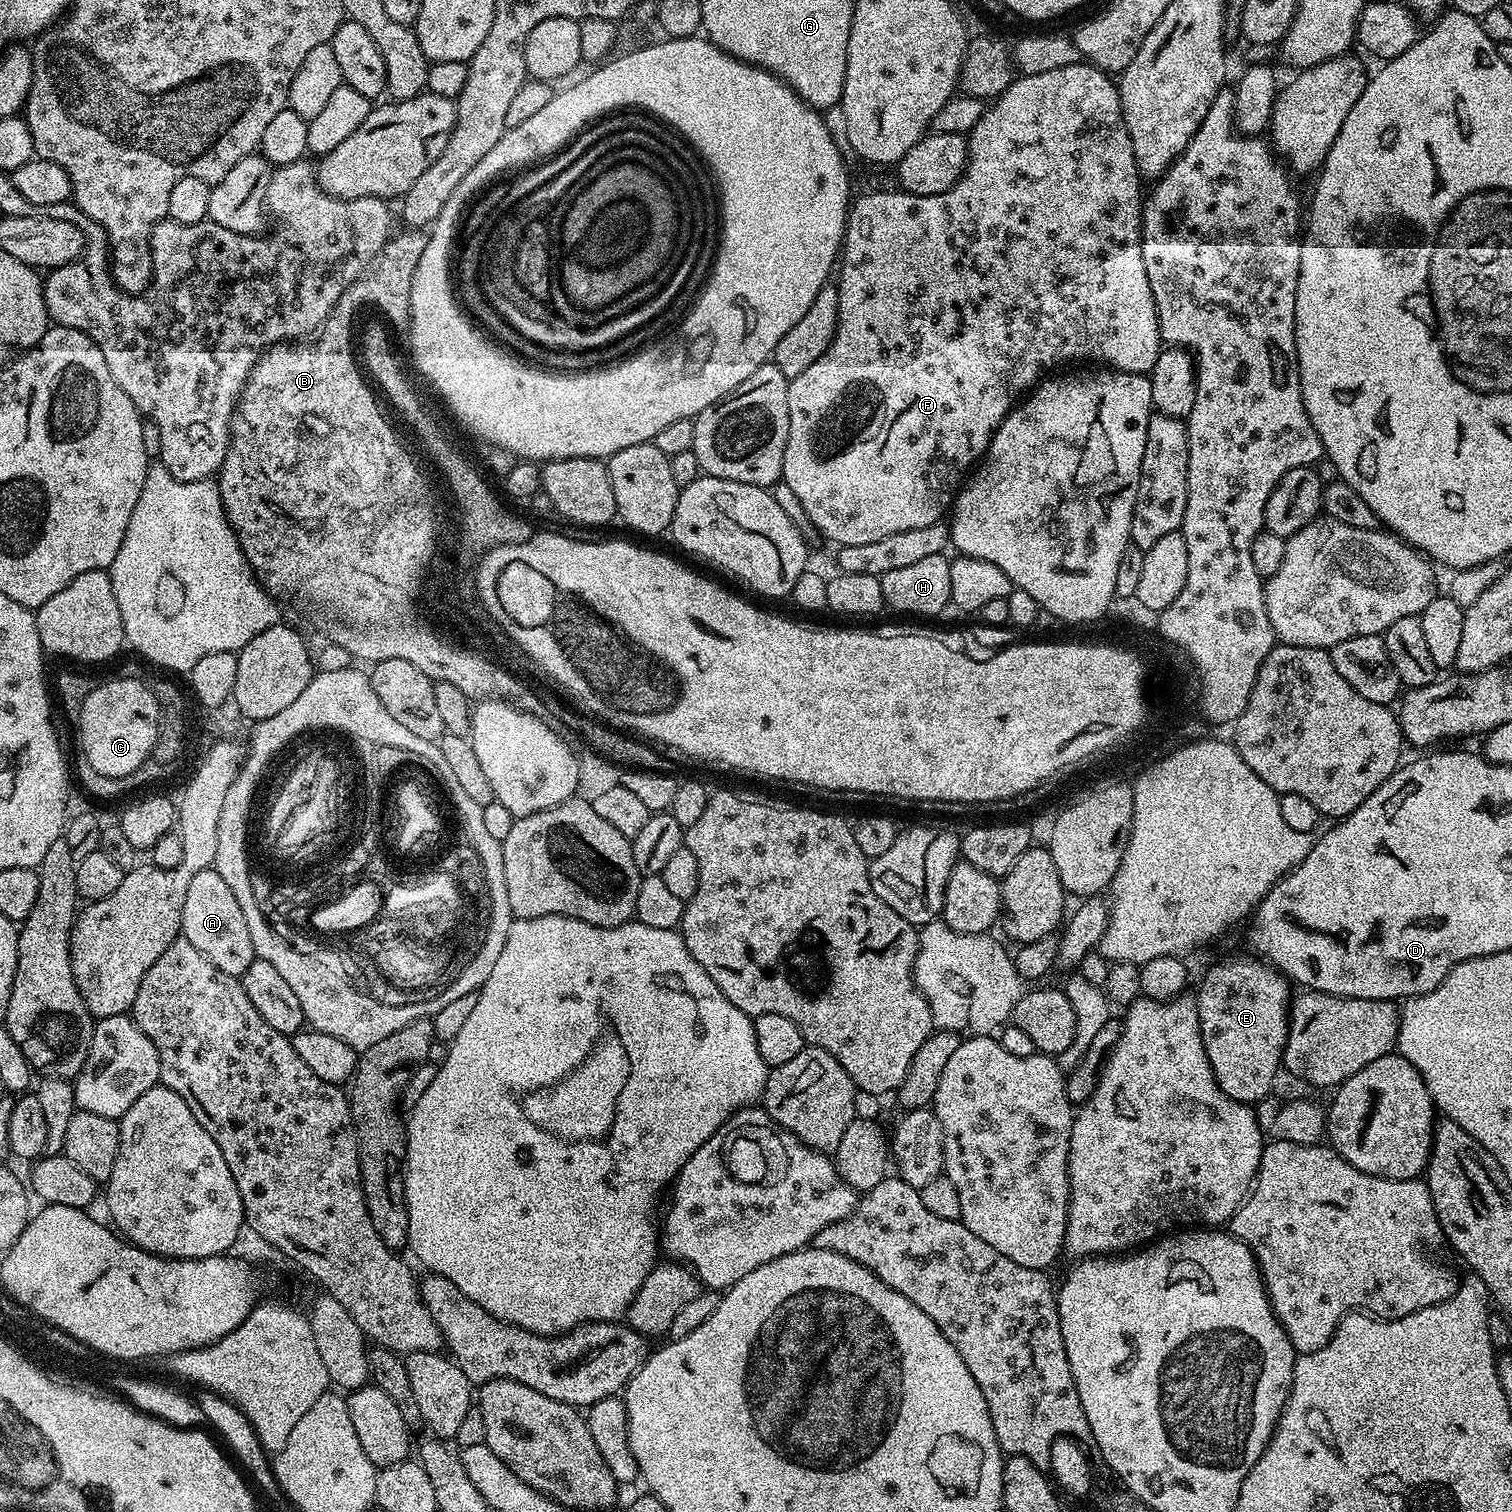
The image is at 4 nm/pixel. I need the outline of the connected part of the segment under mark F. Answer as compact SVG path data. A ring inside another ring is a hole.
M1081 62L1081 63L1078 63L1078 64L1071 64L1071 65L1070 65L1070 66L1061 66L1061 68L1060 68L1060 69L1059 69L1059 70L1046 70L1046 74L1030 74L1030 75L1029 75L1029 76L1022 76L1022 75L1017 75L1017 76L1016 76L1016 77L1015 77L1015 79L1013 79L1013 82L1012 82L1012 84L1011 84L1011 85L1010 85L1010 87L1009 87L1009 88L1008 88L1008 89L1007 89L1007 90L1005 90L1005 91L1004 91L1004 92L1001 92L1001 93L1000 93L1000 95L999 95L999 96L997 96L997 97L995 97L995 100L994 100L994 102L992 102L992 103L989 103L989 104L988 104L988 105L987 105L987 107L985 107L985 109L984 109L984 113L983 113L983 114L982 114L982 118L978 118L978 122L977 122L977 123L976 123L976 124L975 124L975 125L974 125L974 127L973 127L973 128L972 128L972 130L971 130L971 132L969 132L969 133L967 133L967 136L966 136L966 139L967 139L967 142L968 142L968 167L967 167L967 168L965 168L965 170L964 170L964 173L962 173L962 174L961 174L961 176L960 176L960 180L959 180L959 181L957 181L957 183L956 183L956 185L955 185L955 186L954 186L954 187L953 187L953 188L951 188L951 189L950 189L950 190L946 190L946 191L945 191L945 192L943 192L943 193L942 193L942 194L934 194L934 195L933 195L933 196L915 196L915 195L914 195L914 194L910 194L910 193L909 193L909 192L905 192L905 191L903 191L903 190L895 190L895 191L896 191L896 192L868 192L868 193L866 193L866 194L865 194L865 196L860 196L860 197L858 197L858 198L857 198L857 200L856 200L856 197L855 197L855 200L854 200L854 203L853 203L853 204L852 204L852 205L851 205L851 207L849 207L849 209L848 209L848 225L847 225L847 226L845 226L845 228L844 228L844 243L843 243L843 245L842 245L842 263L841 263L841 264L840 264L840 265L839 265L839 268L838 268L838 276L839 276L839 272L840 272L840 284L839 284L839 283L838 283L838 287L837 287L837 288L836 288L836 293L837 293L837 294L838 294L838 298L839 298L839 299L840 299L840 301L839 301L839 302L838 302L838 322L837 322L837 323L836 323L836 333L835 333L835 334L834 334L834 338L833 338L833 339L832 339L832 341L831 341L831 342L830 342L830 346L829 346L829 347L828 347L828 349L827 349L827 350L825 350L825 352L824 352L824 353L823 353L823 354L822 354L822 358L818 358L818 359L817 359L817 360L816 360L816 361L814 361L814 363L812 363L812 365L811 365L811 366L810 366L810 370L806 370L806 371L805 371L805 372L803 372L803 373L802 373L802 374L798 374L798 375L797 375L797 376L794 376L794 377L791 377L791 380L790 380L790 383L789 383L789 386L788 386L788 405L789 405L789 406L790 406L790 434L789 434L789 435L788 435L788 437L787 437L787 438L786 438L786 454L785 454L785 455L784 455L784 475L783 475L783 477L782 477L782 483L783 483L783 484L785 484L785 485L786 485L786 486L790 486L790 490L794 490L794 495L796 495L796 497L798 497L798 502L802 502L802 510L806 510L806 514L807 514L807 515L808 515L808 520L809 520L809 521L810 521L810 522L811 522L811 524L812 524L812 526L813 526L813 529L815 529L815 531L816 531L816 532L817 532L817 533L818 533L818 532L819 532L819 531L820 531L820 532L821 532L821 534L822 534L822 535L824 535L824 536L825 536L825 538L826 538L826 539L828 539L828 540L833 540L833 542L834 542L834 543L836 543L836 546L863 546L863 544L865 544L865 542L879 542L879 540L881 540L881 539L882 539L882 538L886 538L886 537L888 537L888 535L889 535L889 534L899 534L899 533L900 533L900 531L901 531L901 530L918 530L918 529L919 529L919 528L921 528L921 527L922 527L922 526L930 526L930 525L931 525L931 524L938 524L938 523L941 523L941 521L943 521L943 520L944 520L944 519L945 519L945 516L946 516L946 513L947 513L947 512L948 512L948 511L949 511L949 509L951 509L951 507L952 507L952 505L953 505L953 503L954 503L954 501L955 501L955 499L956 499L956 497L957 497L957 495L958 495L958 493L959 493L959 491L960 491L960 489L961 489L961 487L962 487L962 485L963 485L963 484L964 484L964 483L965 483L965 480L966 480L966 477L967 477L967 476L968 476L968 475L969 475L969 473L971 473L971 472L972 472L972 471L973 471L973 469L975 469L975 468L976 468L976 467L977 467L977 465L979 465L979 463L980 463L980 461L981 461L981 460L983 460L983 458L984 458L984 451L985 451L985 450L986 450L986 449L987 449L987 448L988 448L988 447L989 447L989 446L990 446L990 442L991 442L991 441L992 441L992 436L993 436L993 434L994 434L994 433L996 433L996 431L997 431L997 430L998 430L998 426L999 426L999 425L1000 425L1000 423L1002 423L1002 422L1003 422L1003 421L1004 421L1004 420L1005 420L1005 419L1006 419L1006 417L1007 417L1007 416L1008 416L1008 414L1009 414L1009 412L1011 412L1011 411L1012 411L1012 409L1013 409L1013 408L1015 408L1015 407L1016 407L1016 405L1017 405L1017 403L1018 403L1018 401L1019 401L1019 400L1020 400L1020 399L1021 399L1021 397L1023 397L1023 396L1024 396L1024 395L1025 395L1025 394L1027 394L1027 393L1029 393L1029 392L1031 392L1031 391L1032 391L1032 389L1033 389L1033 388L1035 388L1035 387L1036 387L1036 385L1037 385L1037 384L1039 384L1039 383L1040 383L1040 381L1041 381L1041 379L1042 379L1042 377L1043 377L1043 376L1044 376L1044 375L1045 375L1045 373L1047 373L1047 372L1044 372L1044 371L1046 371L1046 370L1047 370L1047 368L1056 368L1056 367L1058 367L1058 366L1059 366L1059 364L1072 364L1072 363L1074 363L1074 362L1075 362L1075 360L1093 360L1093 362L1094 362L1094 363L1096 363L1096 364L1093 364L1093 365L1096 365L1096 366L1107 366L1107 367L1108 367L1108 368L1109 368L1109 369L1112 369L1112 370L1115 370L1115 371L1117 371L1117 372L1138 372L1138 373L1141 373L1141 374L1148 374L1148 373L1151 373L1151 371L1152 371L1152 367L1153 367L1153 366L1154 366L1154 362L1158 362L1158 358L1159 358L1159 357L1160 357L1160 354L1161 354L1161 351L1162 351L1162 341L1161 341L1161 339L1160 339L1160 327L1159 327L1159 326L1158 326L1158 314L1157 314L1157 313L1156 313L1156 307L1155 307L1155 306L1154 306L1154 294L1153 294L1153 293L1152 293L1152 291L1151 291L1151 290L1150 290L1150 278L1146 278L1146 262L1142 262L1142 242L1141 242L1141 241L1140 241L1140 213L1141 213L1141 211L1142 211L1142 191L1141 191L1141 192L1140 192L1140 183L1142 183L1142 177L1141 177L1141 174L1140 174L1140 171L1139 171L1139 170L1138 170L1138 166L1137 166L1137 165L1136 165L1136 159L1135 159L1135 158L1134 158L1134 150L1133 150L1133 149L1132 149L1132 143L1131 143L1131 142L1130 142L1130 134L1129 134L1129 133L1128 133L1128 131L1127 131L1127 130L1126 130L1126 126L1125 126L1125 125L1124 125L1124 115L1123 115L1123 114L1122 114L1122 110L1121 110L1121 109L1120 109L1120 89L1119 89L1119 87L1117 87L1117 85L1116 85L1116 84L1115 84L1115 83L1114 83L1114 80L1113 80L1113 77L1112 77L1112 76L1111 76L1111 75L1109 75L1109 73L1107 73L1107 72L1103 72L1103 71L1102 71L1102 69L1100 69L1100 68L1096 68L1096 67L1095 67L1095 66L1093 66L1093 65L1092 65L1092 64L1090 64L1090 63L1087 63L1087 62Z

